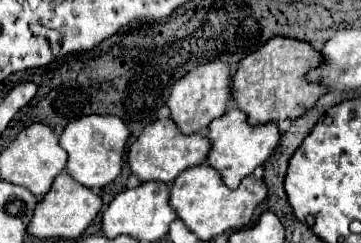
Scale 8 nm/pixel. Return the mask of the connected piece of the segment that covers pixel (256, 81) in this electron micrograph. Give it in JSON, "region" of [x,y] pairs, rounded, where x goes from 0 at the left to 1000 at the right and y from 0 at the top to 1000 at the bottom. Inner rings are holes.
{"region":[[[787,148],[742,165],[726,198],[665,247],[654,305],[643,305],[637,321],[637,379],[643,412],[654,420],[654,444],[681,469],[687,510],[742,510],[837,477],[903,379],[898,354],[859,346],[842,329],[842,305],[853,288],[892,263],[886,239],[886,214],[848,173],[825,173],[814,156]]]}

